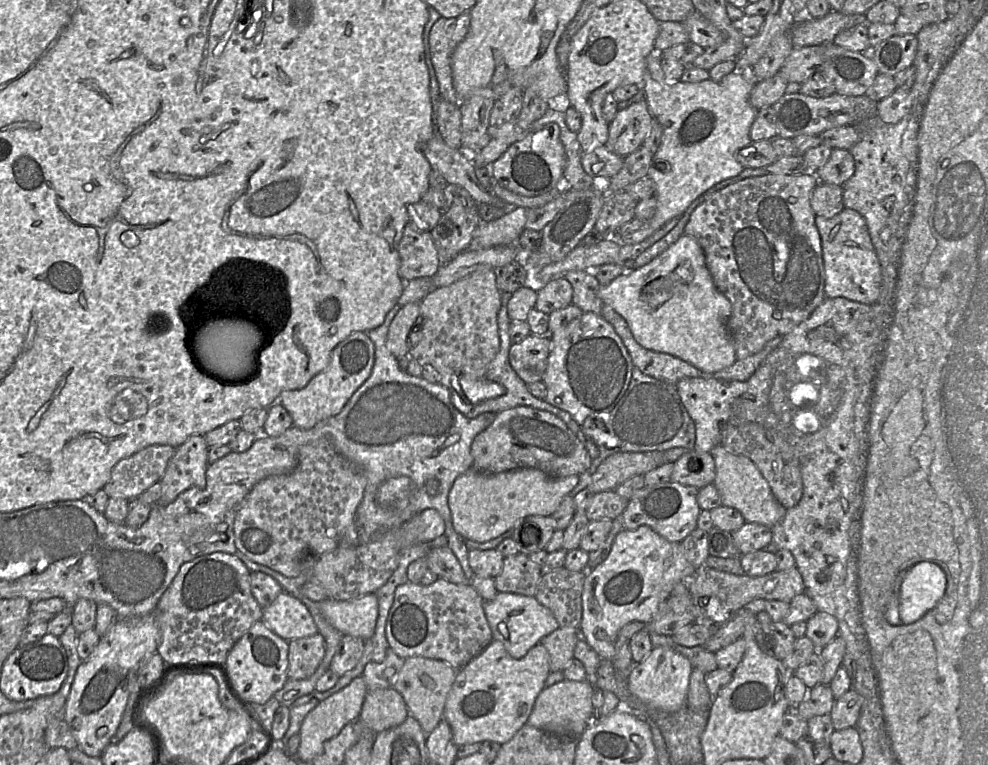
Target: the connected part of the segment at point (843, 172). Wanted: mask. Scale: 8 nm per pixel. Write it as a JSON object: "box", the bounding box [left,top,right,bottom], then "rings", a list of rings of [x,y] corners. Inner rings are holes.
{"box":[815,148,855,186],"rings":[[[833,148],[831,155],[815,175],[820,183],[843,186],[855,171],[855,160],[850,150]]]}

